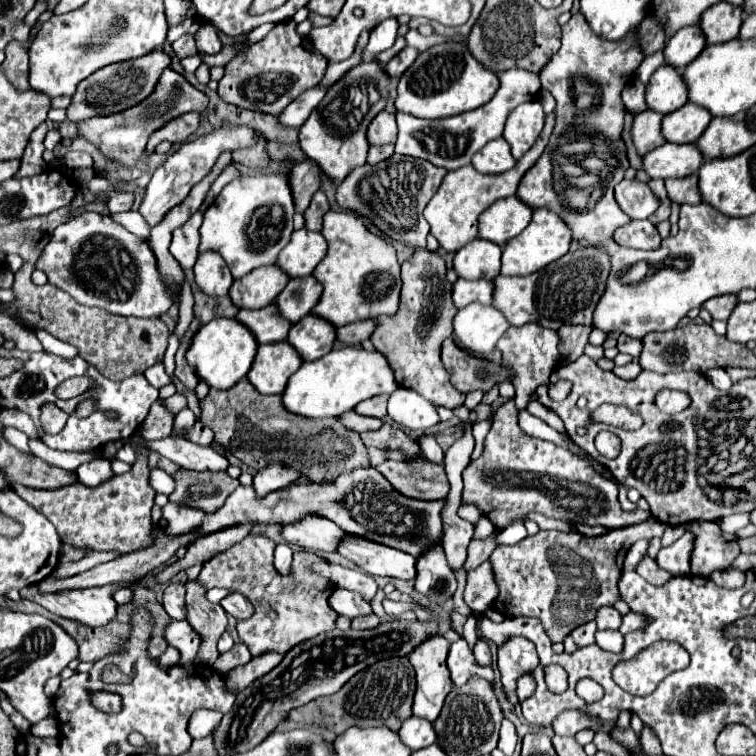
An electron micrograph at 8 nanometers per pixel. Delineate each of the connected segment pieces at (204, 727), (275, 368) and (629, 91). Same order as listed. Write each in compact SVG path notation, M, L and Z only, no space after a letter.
M195 710L189 720L191 738L205 738L221 722L221 716L223 714L215 710Z
M287 342L265 344L259 346L247 378L259 394L281 394L287 378L301 366L301 362L303 360L295 354L295 348Z
M633 80L629 86L625 86L625 90L621 92L623 104L627 106L629 112L643 112L647 110L645 106L645 86L639 80Z

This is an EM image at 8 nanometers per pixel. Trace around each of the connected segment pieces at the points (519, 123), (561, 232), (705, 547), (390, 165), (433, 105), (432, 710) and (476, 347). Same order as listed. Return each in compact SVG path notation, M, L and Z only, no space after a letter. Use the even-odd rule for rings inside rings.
M537 100L517 106L507 116L503 138L509 142L515 160L519 160L535 144L543 128L543 120L545 120L545 112Z
M537 208L533 212L529 226L519 236L515 236L515 240L505 244L503 256L501 256L501 274L503 276L533 274L533 272L545 268L547 264L559 260L569 250L569 246L571 246L571 230L563 224L563 220L547 208Z
M697 520L693 524L685 524L685 530L687 528L691 528L691 532L695 532L695 552L691 552L691 574L709 576L713 570L725 570L733 564L733 560L739 554L737 536L725 534L725 540L723 540L721 528L715 522L707 522L707 520Z
M393 154L389 160L383 160L375 166L365 164L363 168L355 168L355 172L351 172L351 176L347 176L347 180L337 186L335 198L343 210L353 210L359 216L369 218L391 240L419 250L425 248L425 238L429 234L429 224L423 218L423 208L437 192L445 174L445 168L433 166L427 160Z
M457 42L437 44L417 56L417 60L403 72L397 86L397 112L405 112L417 118L439 120L475 110L487 104L499 88L497 76L477 62L467 46Z
M429 636L425 644L409 652L409 660L417 672L413 714L429 722L439 716L443 700L451 690L451 678L445 666L447 652L449 642L443 636Z
M469 304L453 320L455 342L473 356L487 356L495 350L497 340L509 328L507 320L493 306Z

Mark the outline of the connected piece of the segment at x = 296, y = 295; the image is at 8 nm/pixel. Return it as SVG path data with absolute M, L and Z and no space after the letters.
M303 276L303 278L291 278L285 290L277 296L275 304L279 312L289 320L297 322L303 316L311 312L311 308L319 302L319 296L323 292L323 286L313 278L313 276Z

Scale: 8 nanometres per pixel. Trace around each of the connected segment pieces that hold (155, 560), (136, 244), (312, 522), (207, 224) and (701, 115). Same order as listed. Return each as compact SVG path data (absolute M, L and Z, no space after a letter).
M159 534L151 546L147 546L147 548L143 548L143 550L135 550L135 552L131 552L131 554L123 554L123 556L119 556L119 558L115 558L115 560L103 562L103 564L99 564L99 566L95 566L95 568L91 568L91 570L87 570L87 572L75 574L75 576L65 578L65 580L57 580L57 578L49 576L47 580L43 580L43 582L39 584L39 590L43 590L43 592L59 592L59 590L69 590L69 588L95 588L95 586L103 586L103 584L111 584L111 582L125 582L125 580L143 576L143 574L147 574L147 572L151 572L151 570L163 566L163 564L177 552L177 548L187 546L187 544L191 542L191 538L193 538L191 534L175 536L175 538L173 538L173 536L167 536L167 534Z
M83 212L81 216L73 218L67 224L61 224L55 232L51 242L45 246L37 268L43 270L49 278L49 284L55 284L63 292L67 292L71 298L75 298L83 306L97 306L103 310L109 310L111 314L121 314L121 316L141 316L141 318L153 318L161 316L163 312L169 310L173 304L171 298L167 296L159 272L157 272L157 262L147 246L147 242L123 226L115 224L109 216L99 214L99 212Z
M303 516L299 524L283 524L281 536L287 544L295 544L311 552L335 552L337 542L343 536L343 530L325 516Z
M263 174L237 178L229 182L207 208L199 230L199 252L219 252L235 280L259 266L271 266L291 240L293 212L295 208L289 190L289 176Z
M687 102L683 108L663 116L661 132L665 142L693 144L703 134L709 120L711 114L705 108L697 108L697 104Z

